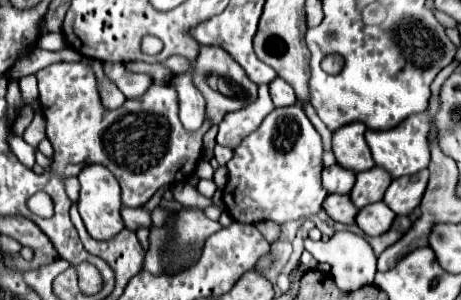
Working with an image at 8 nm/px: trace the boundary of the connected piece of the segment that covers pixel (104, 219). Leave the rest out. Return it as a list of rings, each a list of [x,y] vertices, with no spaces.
[[[87,164],[81,172],[79,172],[79,200],[77,200],[77,210],[85,222],[87,232],[95,238],[95,240],[109,240],[113,238],[117,232],[123,230],[123,218],[121,218],[121,188],[117,178],[99,164]]]

